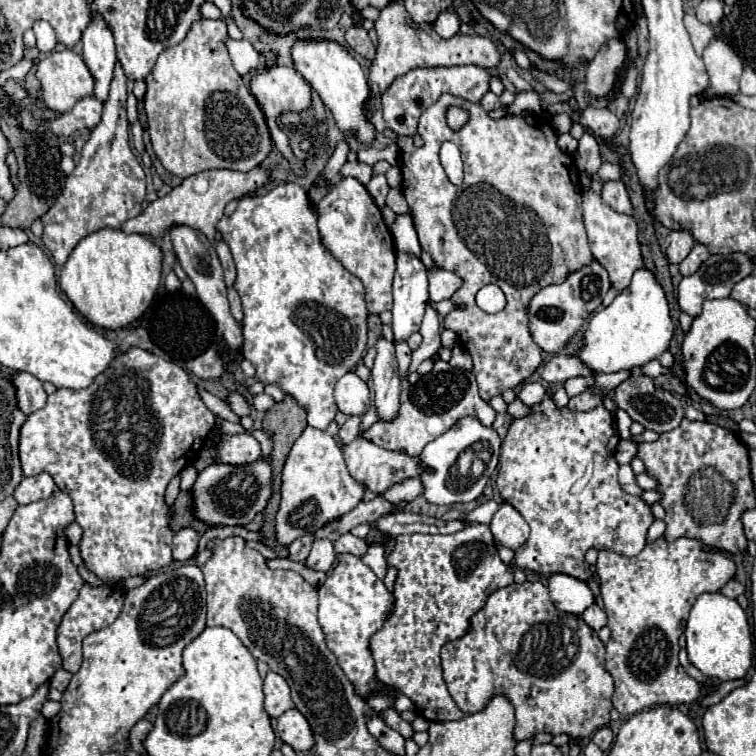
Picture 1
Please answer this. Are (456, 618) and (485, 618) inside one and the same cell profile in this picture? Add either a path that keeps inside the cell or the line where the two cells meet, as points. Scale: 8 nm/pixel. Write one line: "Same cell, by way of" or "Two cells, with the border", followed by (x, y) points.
Two cells, with the border (441, 655), (441, 648), (446, 643), (455, 641), (467, 633), (467, 630), (470, 629), (470, 617), (484, 607), (488, 597), (496, 589), (508, 586)

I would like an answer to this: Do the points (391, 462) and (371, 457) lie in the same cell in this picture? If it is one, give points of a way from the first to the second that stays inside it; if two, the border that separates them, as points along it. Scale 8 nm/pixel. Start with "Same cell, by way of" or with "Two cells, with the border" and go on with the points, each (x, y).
Same cell, by way of (383, 459)

